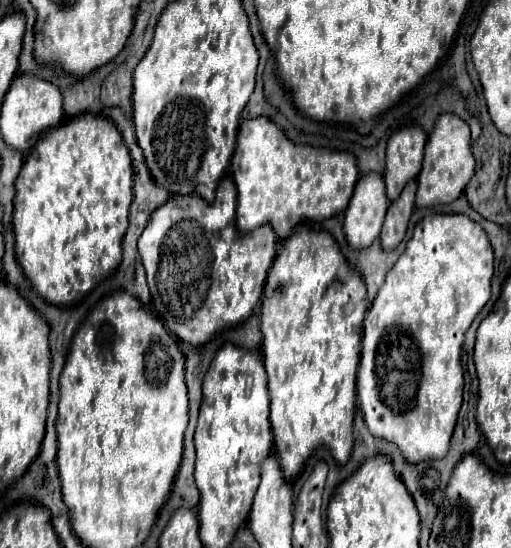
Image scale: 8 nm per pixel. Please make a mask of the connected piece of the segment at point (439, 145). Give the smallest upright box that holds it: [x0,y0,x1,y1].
[416,114,474,208]

